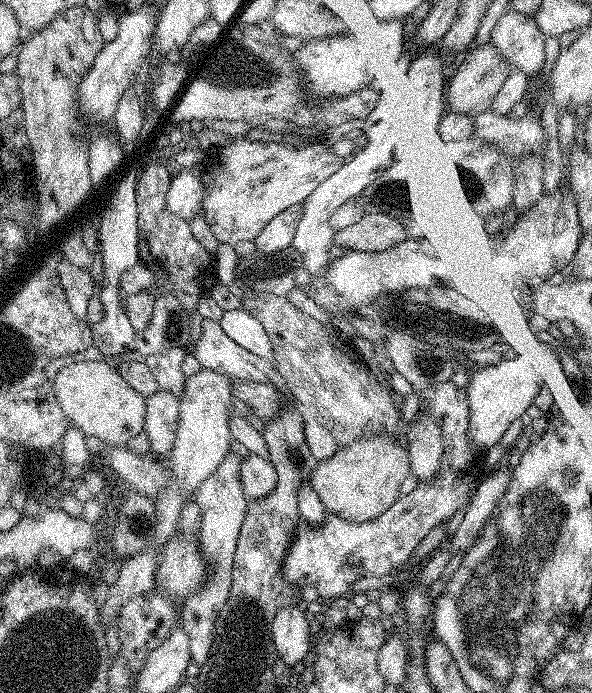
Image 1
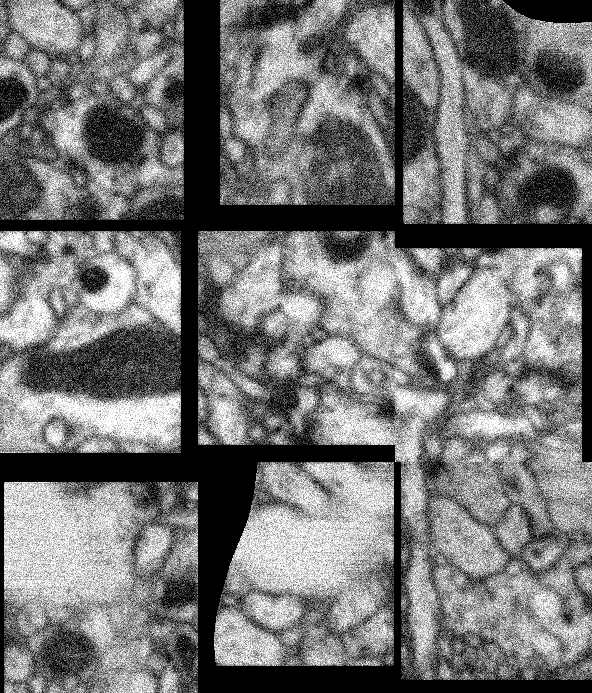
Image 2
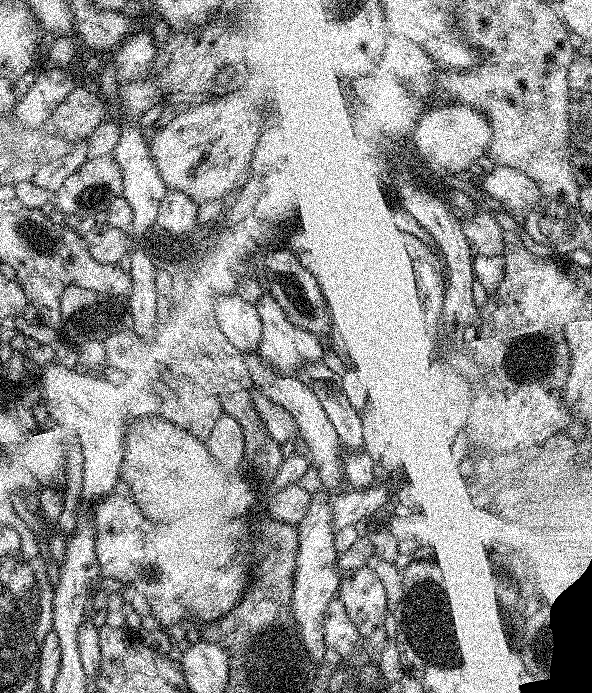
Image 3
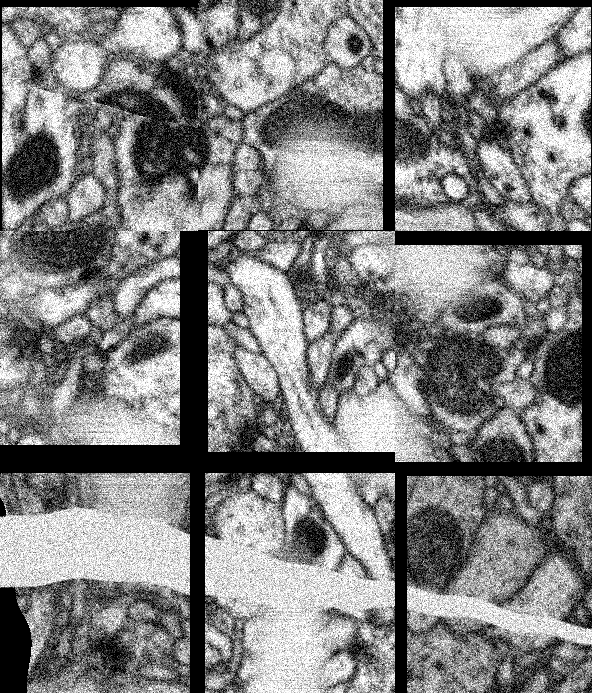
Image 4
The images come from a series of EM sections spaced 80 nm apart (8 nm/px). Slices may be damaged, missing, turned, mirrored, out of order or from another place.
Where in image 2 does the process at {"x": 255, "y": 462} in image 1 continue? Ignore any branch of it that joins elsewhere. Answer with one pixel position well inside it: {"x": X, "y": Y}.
{"x": 587, "y": 579}

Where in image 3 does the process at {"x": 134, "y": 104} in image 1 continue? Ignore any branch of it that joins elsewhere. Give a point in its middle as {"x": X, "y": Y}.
{"x": 411, "y": 64}

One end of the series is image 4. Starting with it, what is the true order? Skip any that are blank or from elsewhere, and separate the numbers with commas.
4, 2, 3, 1

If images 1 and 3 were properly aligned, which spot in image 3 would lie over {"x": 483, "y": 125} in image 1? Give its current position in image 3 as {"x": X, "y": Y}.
{"x": 73, "y": 156}

